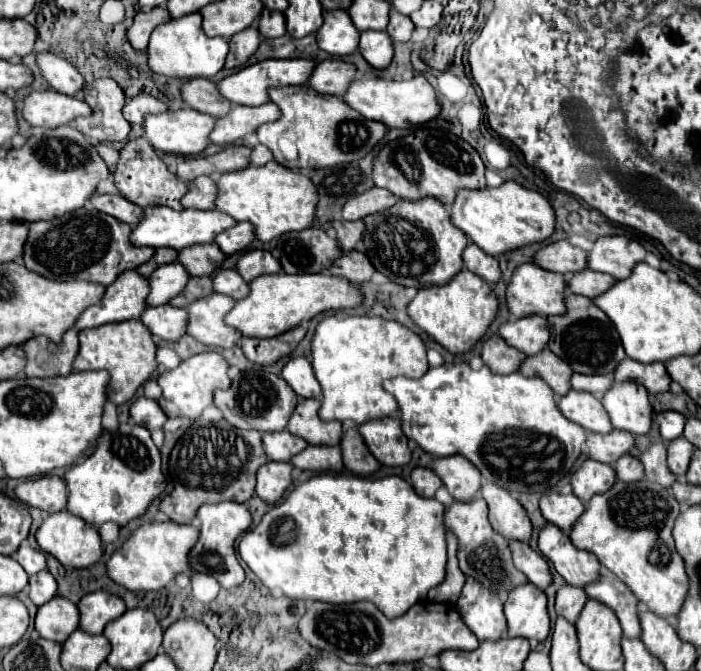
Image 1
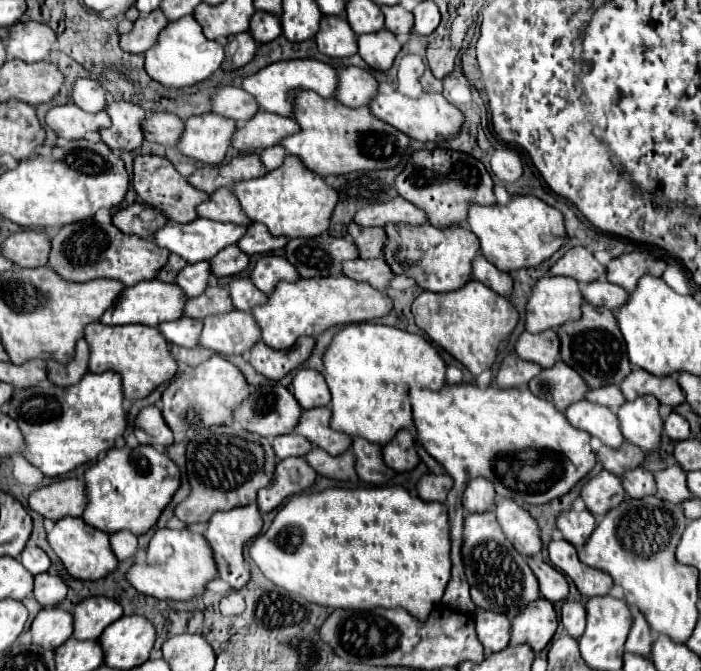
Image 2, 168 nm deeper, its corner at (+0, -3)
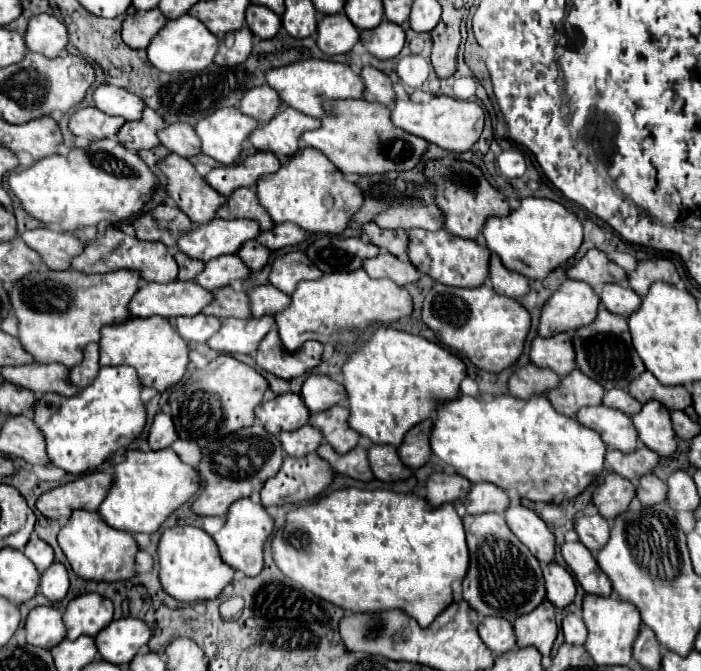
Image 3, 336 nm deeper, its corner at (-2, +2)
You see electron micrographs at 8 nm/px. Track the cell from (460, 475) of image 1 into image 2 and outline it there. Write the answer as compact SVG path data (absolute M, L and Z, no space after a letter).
M484 477L470 479L466 485L466 491L462 495L462 505L468 513L482 513L488 511L496 501L496 491L490 481Z

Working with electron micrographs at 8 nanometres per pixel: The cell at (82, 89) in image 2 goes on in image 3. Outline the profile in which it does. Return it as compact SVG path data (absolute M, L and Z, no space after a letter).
M112 84L96 86L92 92L92 102L98 110L110 116L122 116L126 120L140 118L140 112L144 110L144 102L138 96Z

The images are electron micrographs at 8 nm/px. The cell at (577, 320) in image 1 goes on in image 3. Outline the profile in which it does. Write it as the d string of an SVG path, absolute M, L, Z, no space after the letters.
M604 306L598 308L598 316L592 324L586 324L586 326L580 326L574 330L572 344L574 344L574 352L576 352L576 366L586 376L590 376L598 384L602 384L606 390L608 388L624 388L626 390L628 384L636 376L640 376L640 372L646 370L644 362L632 348L626 318L608 312Z

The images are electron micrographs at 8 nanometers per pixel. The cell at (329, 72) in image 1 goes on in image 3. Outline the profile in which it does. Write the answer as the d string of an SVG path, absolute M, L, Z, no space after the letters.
M364 66L360 70L360 78L364 82L364 100L366 102L380 102L380 104L392 106L394 90L392 90L390 78L384 72L380 72L372 66Z

